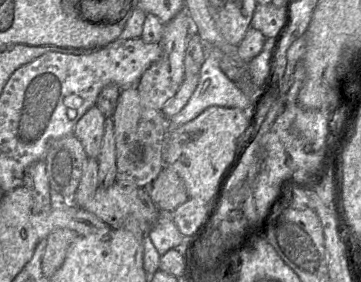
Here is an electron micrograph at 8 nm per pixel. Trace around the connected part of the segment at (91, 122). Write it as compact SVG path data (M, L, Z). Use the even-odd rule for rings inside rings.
M91 107L76 123L73 134L81 142L86 155L97 159L104 135L105 117L98 107Z

